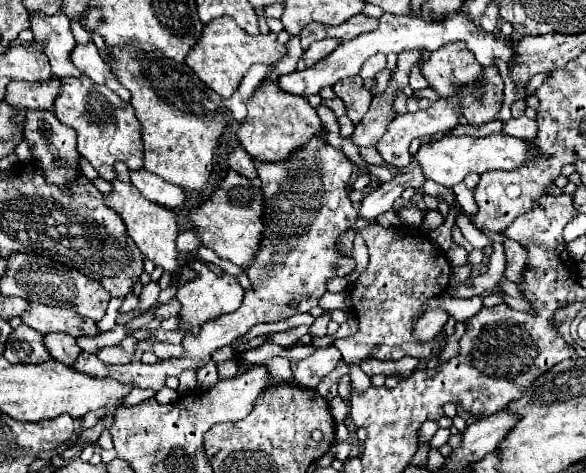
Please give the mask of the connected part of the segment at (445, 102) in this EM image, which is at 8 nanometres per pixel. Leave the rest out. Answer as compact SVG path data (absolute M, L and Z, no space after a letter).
M451 95L451 97L447 97L447 99L437 99L437 101L433 101L427 109L419 109L417 113L405 113L405 115L397 115L393 121L391 121L391 125L389 125L389 129L387 129L387 133L379 139L379 145L375 147L379 153L381 153L381 157L387 161L387 163L391 163L391 165L397 165L397 167L405 167L405 165L409 165L411 163L411 155L409 155L409 143L413 141L413 139L421 139L421 137L425 137L425 135L435 135L435 133L445 133L445 131L449 131L449 129L453 129L453 127L457 127L459 125L459 117L461 117L461 101L463 101L463 95Z

